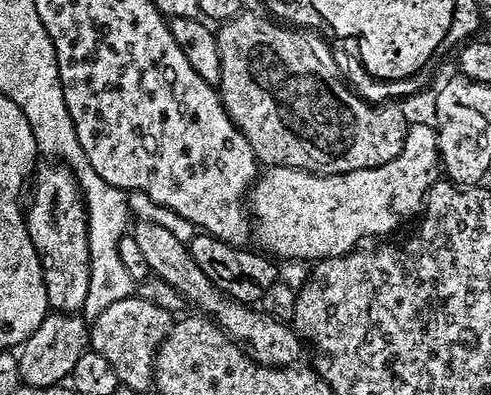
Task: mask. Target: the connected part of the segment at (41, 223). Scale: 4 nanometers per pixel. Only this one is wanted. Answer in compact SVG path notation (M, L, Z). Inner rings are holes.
M46 160L35 169L28 186L28 198L29 194L30 206L28 202L24 217L28 236L42 265L50 310L59 314L78 314L84 308L84 300L88 297L90 275L88 224L82 190L68 167L57 160Z

